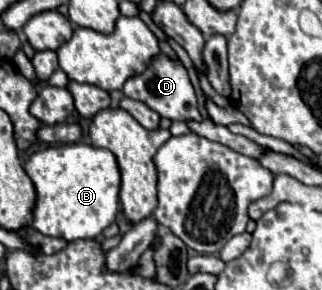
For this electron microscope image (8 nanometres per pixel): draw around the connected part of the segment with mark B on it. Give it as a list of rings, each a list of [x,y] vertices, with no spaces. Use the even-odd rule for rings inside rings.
[[[88,143],[52,145],[36,151],[24,163],[24,171],[36,189],[32,227],[40,233],[66,241],[96,239],[114,223],[120,207],[120,169],[112,151]]]

